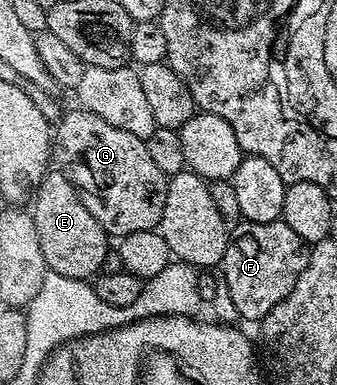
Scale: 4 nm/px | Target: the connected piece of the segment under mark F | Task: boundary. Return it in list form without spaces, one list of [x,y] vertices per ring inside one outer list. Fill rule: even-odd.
[[[283,218],[274,222],[244,220],[231,229],[226,254],[222,261],[222,276],[230,288],[230,295],[237,306],[241,321],[264,319],[298,282],[298,274],[308,261],[309,245],[304,243]],[[237,227],[237,228],[236,228]]]

